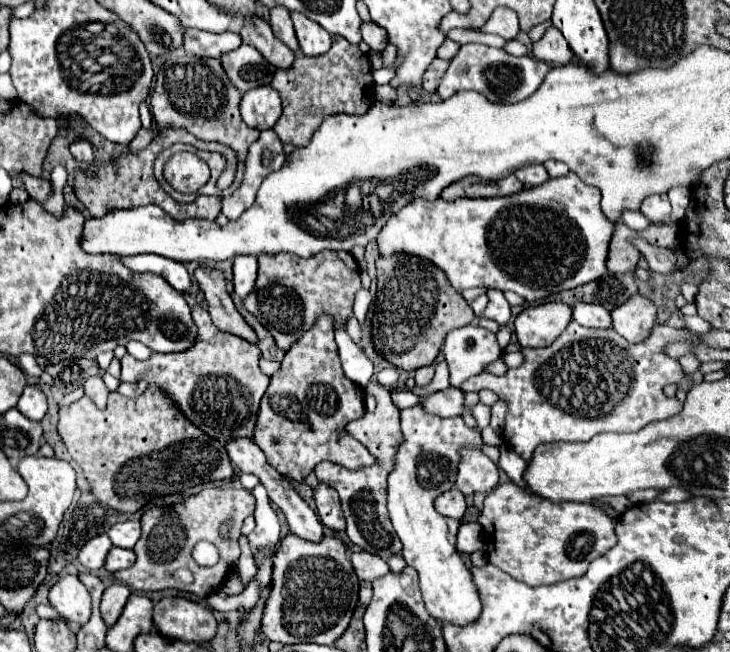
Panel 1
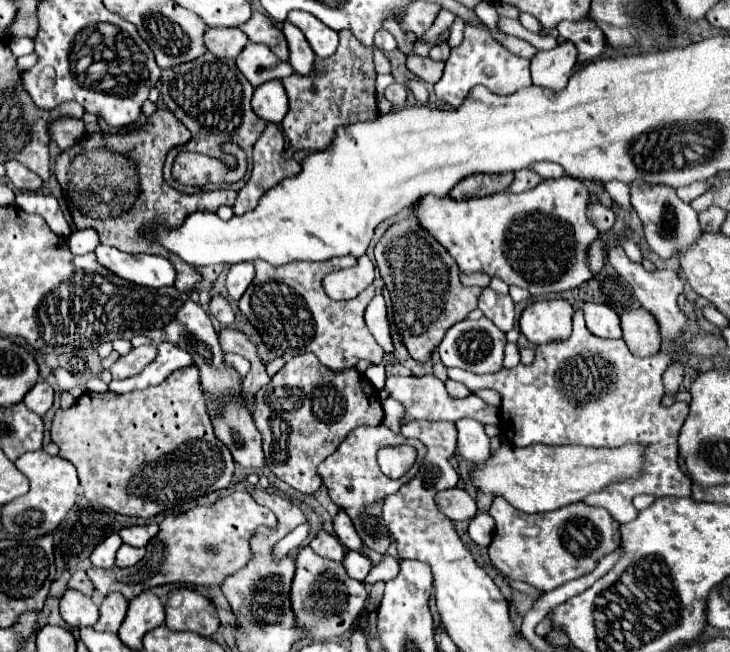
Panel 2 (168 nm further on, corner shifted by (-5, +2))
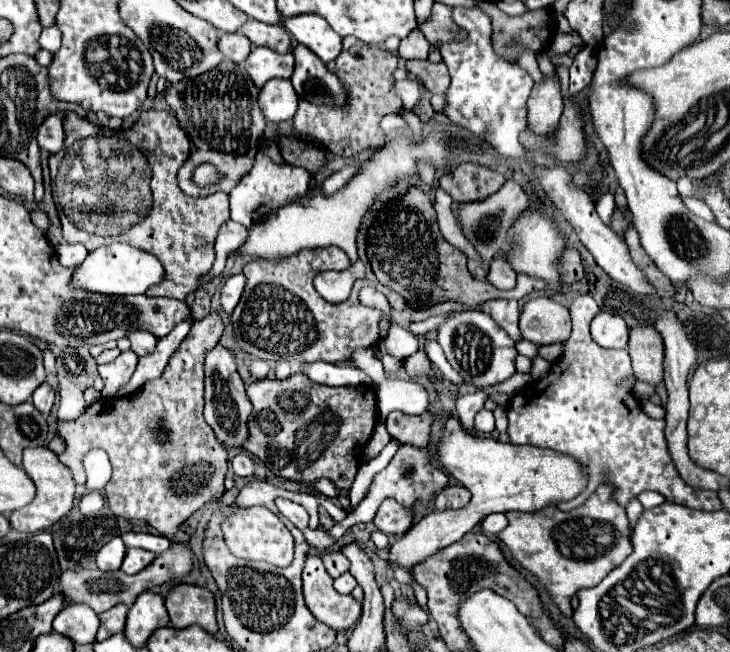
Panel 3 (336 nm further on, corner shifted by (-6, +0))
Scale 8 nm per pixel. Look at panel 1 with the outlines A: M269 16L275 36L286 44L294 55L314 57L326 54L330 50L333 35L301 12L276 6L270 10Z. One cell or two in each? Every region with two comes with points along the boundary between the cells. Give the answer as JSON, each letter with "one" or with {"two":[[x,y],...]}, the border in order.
{"A":{"two":[[291,11],[289,15],[300,53]]}}

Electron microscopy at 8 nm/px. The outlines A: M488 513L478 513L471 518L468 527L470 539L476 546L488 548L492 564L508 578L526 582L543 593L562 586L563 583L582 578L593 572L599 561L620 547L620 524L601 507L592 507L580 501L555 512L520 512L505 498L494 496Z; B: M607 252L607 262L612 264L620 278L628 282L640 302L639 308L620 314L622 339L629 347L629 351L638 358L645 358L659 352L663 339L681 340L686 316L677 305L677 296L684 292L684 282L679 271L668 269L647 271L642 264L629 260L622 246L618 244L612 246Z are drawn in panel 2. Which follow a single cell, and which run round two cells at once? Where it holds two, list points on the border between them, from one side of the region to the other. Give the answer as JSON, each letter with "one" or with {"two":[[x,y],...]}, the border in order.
{"A":{"two":[[488,512],[494,520],[494,529],[488,547]]},"B":{"two":[[640,307],[644,307],[655,318],[662,339]]}}

